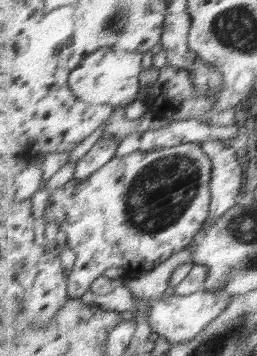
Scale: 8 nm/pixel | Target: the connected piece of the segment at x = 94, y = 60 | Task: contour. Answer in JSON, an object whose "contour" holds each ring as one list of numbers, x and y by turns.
{"contour":[[120,47,103,48,93,52,81,62,71,74,69,84,75,95,85,102,97,102,97,104,113,104,113,106,128,106,137,100,140,91,139,73,142,71,141,52,122,50]]}

